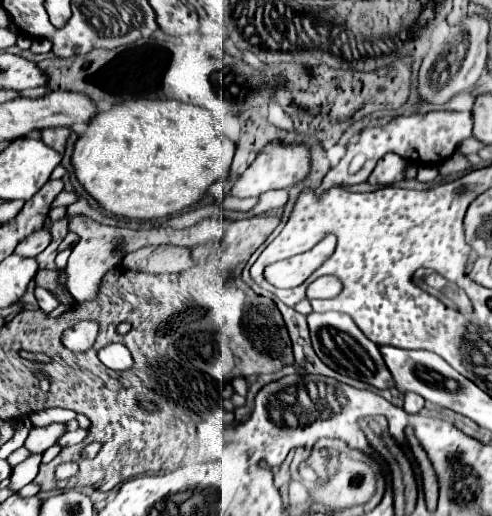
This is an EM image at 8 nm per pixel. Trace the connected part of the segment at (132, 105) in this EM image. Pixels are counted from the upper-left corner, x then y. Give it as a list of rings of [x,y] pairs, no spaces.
[[[127,100],[123,104],[115,104],[109,112],[101,112],[97,114],[91,122],[87,132],[75,142],[75,152],[73,152],[73,168],[77,172],[79,182],[85,186],[85,190],[109,212],[117,214],[117,216],[125,216],[125,218],[135,218],[135,220],[157,220],[157,218],[165,218],[171,214],[177,214],[189,206],[193,206],[195,202],[199,202],[205,192],[211,188],[211,184],[215,180],[227,180],[229,178],[229,168],[233,162],[233,154],[235,154],[235,144],[225,136],[219,120],[215,120],[211,116],[209,110],[193,106],[193,104],[183,104],[177,100]]]

